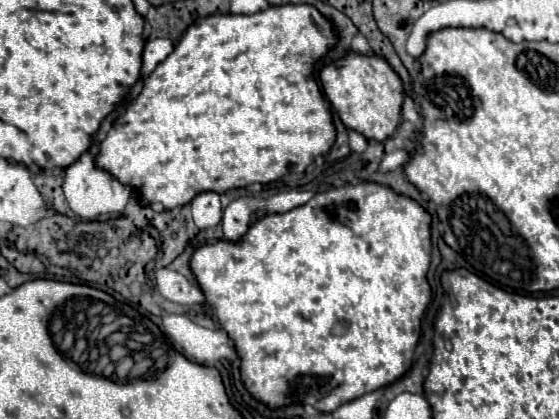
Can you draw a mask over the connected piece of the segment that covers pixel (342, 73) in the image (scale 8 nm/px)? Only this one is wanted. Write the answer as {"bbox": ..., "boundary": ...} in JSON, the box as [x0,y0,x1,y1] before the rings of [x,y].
{"bbox":[321,51,405,141],"boundary":[[[351,51],[337,63],[331,63],[321,69],[321,85],[325,97],[339,113],[347,129],[353,129],[367,139],[385,141],[399,127],[401,107],[405,99],[403,81],[383,57],[367,57]]]}

